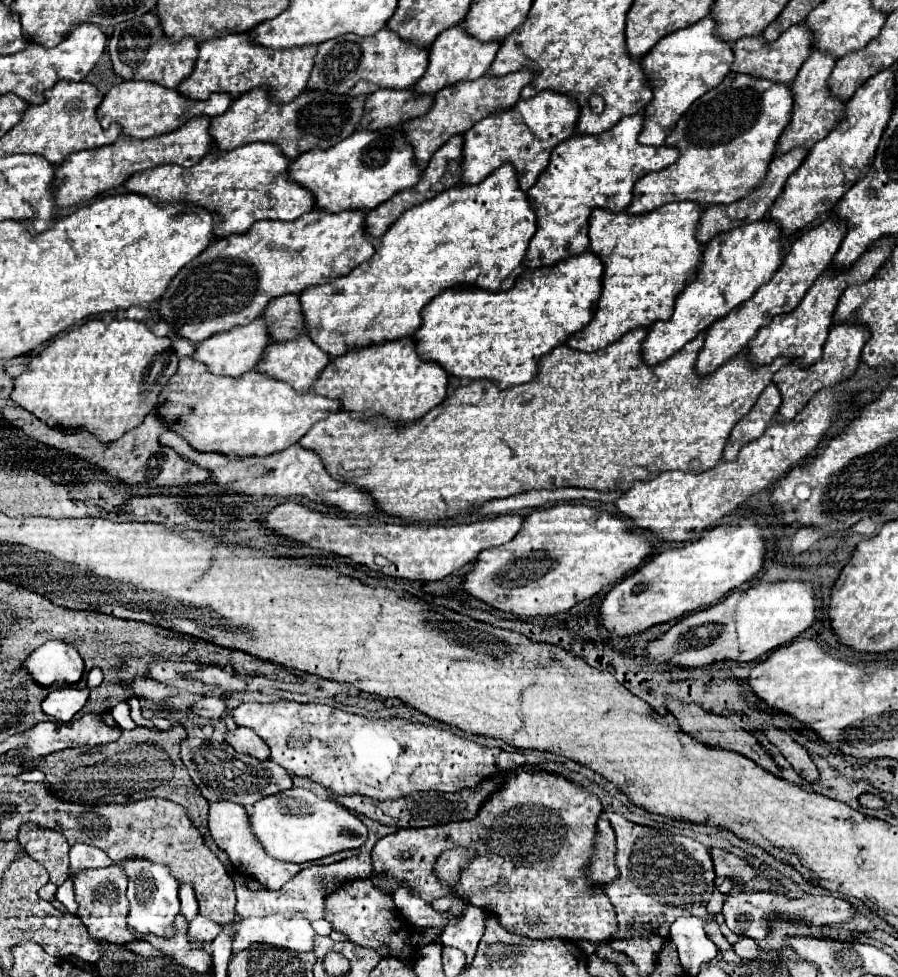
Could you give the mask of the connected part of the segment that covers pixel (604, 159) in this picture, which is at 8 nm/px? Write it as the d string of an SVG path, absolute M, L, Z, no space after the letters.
M624 117L618 125L598 135L572 135L562 141L554 151L550 165L528 189L538 217L538 231L530 241L526 267L536 269L554 265L566 257L578 255L588 249L588 217L592 209L602 207L608 211L624 211L632 201L632 189L646 173L660 171L678 159L678 149L668 145L640 145L638 135L644 127L644 117Z

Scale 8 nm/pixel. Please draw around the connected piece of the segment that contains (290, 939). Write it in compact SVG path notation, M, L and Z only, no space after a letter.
M282 913L248 917L238 925L232 951L246 949L250 943L268 943L274 947L288 947L296 953L308 953L314 949L314 937L316 931L302 913L294 913L288 919Z

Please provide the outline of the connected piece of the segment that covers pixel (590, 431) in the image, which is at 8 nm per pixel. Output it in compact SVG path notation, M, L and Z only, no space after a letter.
M634 329L632 333L626 333L618 341L610 343L606 349L598 349L598 351L592 351L592 353L576 351L576 349L570 349L568 345L558 345L546 357L542 357L542 367L540 367L538 375L530 383L500 389L490 379L470 381L470 383L458 387L448 399L444 399L438 407L428 411L424 417L420 417L418 421L408 423L408 425L394 425L384 415L352 417L350 411L338 411L338 413L330 415L328 419L318 421L316 425L312 425L312 429L300 439L300 445L304 445L306 449L316 451L322 457L328 473L332 477L336 477L338 481L352 483L352 485L358 485L360 489L372 491L372 497L378 501L378 505L380 505L380 509L384 513L398 515L402 519L412 519L412 521L436 521L436 519L456 517L460 513L466 513L466 509L470 505L482 505L488 499L510 497L510 495L516 495L520 491L530 491L530 489L554 489L554 487L574 485L574 487L592 487L592 489L608 489L608 491L614 491L614 489L616 491L628 491L634 481L650 481L650 479L658 477L662 471L668 471L668 469L688 469L688 471L696 471L696 473L706 471L706 469L714 467L722 459L722 451L726 447L726 441L730 437L732 427L752 409L758 395L772 383L774 373L782 365L790 363L790 359L788 357L776 357L768 365L754 367L754 363L750 363L748 353L742 351L742 353L734 355L732 359L728 359L724 365L720 365L714 373L708 373L708 375L702 377L700 373L696 373L696 359L698 359L698 353L700 353L702 345L704 345L704 337L708 333L706 329L700 331L690 343L686 343L676 355L672 355L670 359L666 359L662 363L656 363L654 367L650 367L642 357L642 343L646 339L646 333L648 333L648 329Z

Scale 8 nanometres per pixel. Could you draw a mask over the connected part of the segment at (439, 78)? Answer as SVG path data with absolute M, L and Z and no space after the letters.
M456 25L456 27L450 27L446 31L442 31L436 41L432 43L430 47L430 63L428 63L428 69L426 73L422 75L422 79L414 85L414 89L418 93L436 93L440 91L442 87L448 87L448 85L454 85L458 81L464 81L464 79L478 79L482 77L484 73L488 73L496 53L498 53L498 47L500 43L494 41L494 43L482 43L478 41L476 37L468 35L466 29L462 25Z

